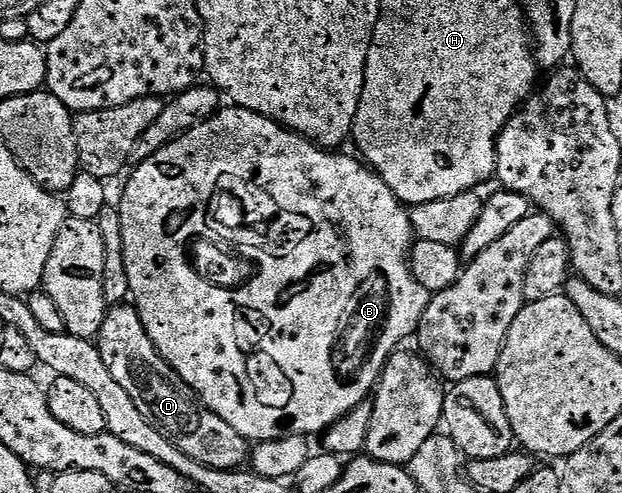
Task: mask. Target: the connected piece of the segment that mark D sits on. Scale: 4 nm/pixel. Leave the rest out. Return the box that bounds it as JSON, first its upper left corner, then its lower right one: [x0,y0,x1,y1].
[94,303,249,471]

